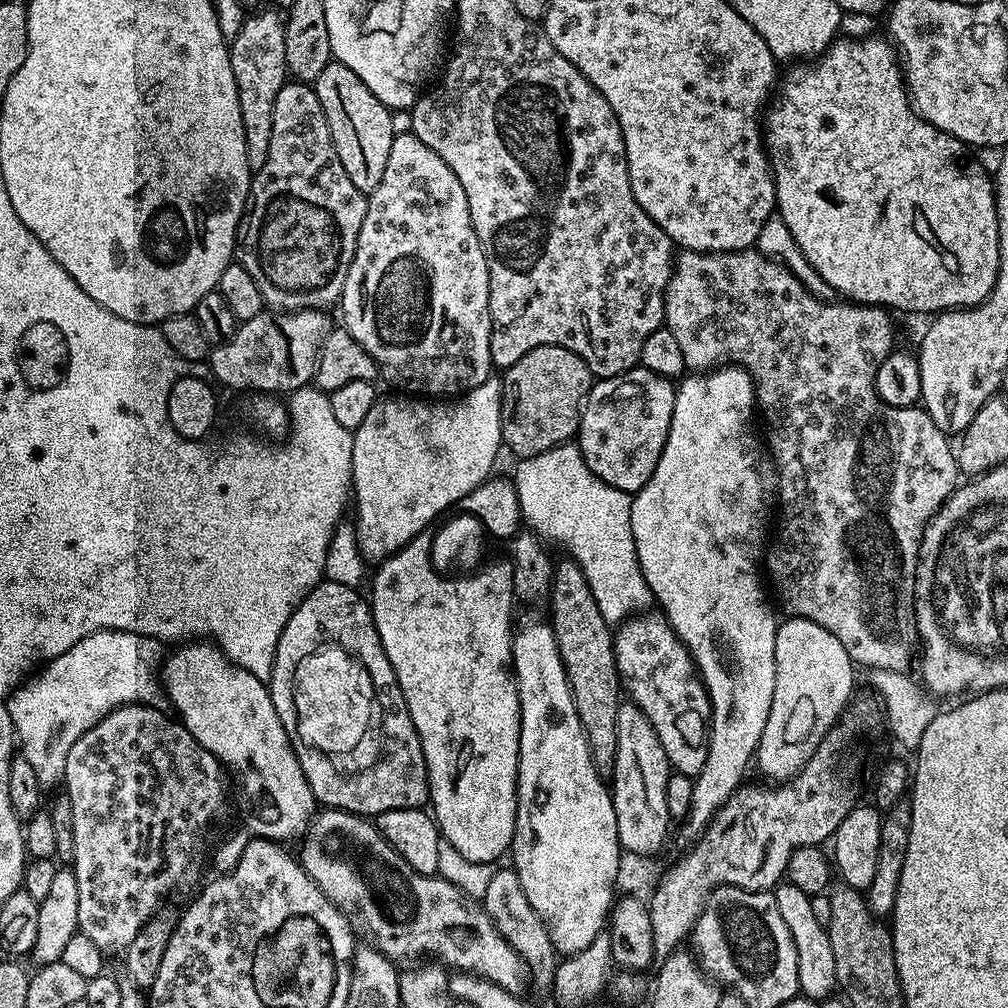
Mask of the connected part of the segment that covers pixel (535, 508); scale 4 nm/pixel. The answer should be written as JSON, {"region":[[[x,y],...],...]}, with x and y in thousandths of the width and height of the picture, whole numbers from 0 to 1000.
{"region":[[[571,438],[551,440],[533,452],[521,452],[515,457],[510,471],[512,489],[516,499],[516,511],[519,519],[536,533],[537,537],[549,536],[561,544],[563,551],[570,556],[577,565],[581,577],[585,581],[585,589],[589,589],[589,597],[601,597],[603,587],[615,585],[617,597],[648,598],[647,587],[644,583],[637,583],[637,562],[633,558],[633,550],[629,542],[629,530],[625,522],[627,509],[627,492],[613,486],[597,474],[593,474],[581,462],[579,452],[575,449],[575,441]]]}

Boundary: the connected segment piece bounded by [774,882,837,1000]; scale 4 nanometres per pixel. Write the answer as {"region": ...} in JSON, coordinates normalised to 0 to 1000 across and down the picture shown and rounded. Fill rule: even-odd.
{"region":[[[785,875],[771,877],[768,888],[772,895],[772,907],[776,907],[776,915],[780,915],[780,923],[784,923],[784,931],[788,931],[788,938],[792,946],[794,984],[804,992],[824,989],[830,979],[827,942],[823,942],[823,931],[819,918],[812,915],[812,911],[808,907],[806,889]]]}

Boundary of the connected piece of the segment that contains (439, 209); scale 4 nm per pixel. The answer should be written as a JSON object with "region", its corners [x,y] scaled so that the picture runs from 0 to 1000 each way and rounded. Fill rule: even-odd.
{"region":[[[408,130],[390,134],[387,145],[387,157],[383,157],[383,173],[379,173],[379,181],[365,194],[363,216],[359,220],[359,228],[355,232],[353,251],[347,260],[347,268],[343,272],[341,287],[335,299],[335,306],[341,309],[340,324],[345,326],[356,341],[372,355],[377,364],[377,373],[387,380],[394,381],[394,386],[405,391],[420,391],[425,395],[451,395],[468,385],[478,383],[489,372],[490,362],[486,355],[486,308],[484,307],[484,261],[480,255],[480,245],[476,243],[474,232],[468,223],[466,208],[462,200],[462,188],[458,188],[458,181],[450,177],[450,169],[423,145]]]}

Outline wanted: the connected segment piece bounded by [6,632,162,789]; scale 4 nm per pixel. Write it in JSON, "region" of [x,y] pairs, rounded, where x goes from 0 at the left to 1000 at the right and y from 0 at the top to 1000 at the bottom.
{"region":[[[94,627],[73,637],[65,649],[58,649],[58,653],[47,656],[35,670],[25,674],[7,691],[19,749],[30,756],[41,780],[48,783],[63,775],[69,740],[73,740],[73,736],[77,736],[77,732],[81,732],[81,728],[85,728],[85,724],[89,724],[102,710],[124,698],[156,697],[155,693],[161,690],[161,679],[157,674],[157,660],[161,655],[159,643],[160,640],[148,631],[138,631],[132,627]]]}

